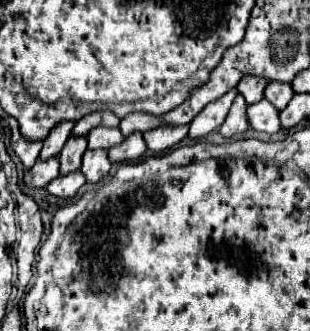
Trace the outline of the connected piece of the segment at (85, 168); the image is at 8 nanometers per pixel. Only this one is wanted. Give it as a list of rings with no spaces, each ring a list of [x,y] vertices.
[[[86,150],[84,158],[82,158],[82,174],[86,176],[88,184],[96,184],[100,180],[104,180],[110,172],[110,160],[108,160],[108,152],[106,150]]]

